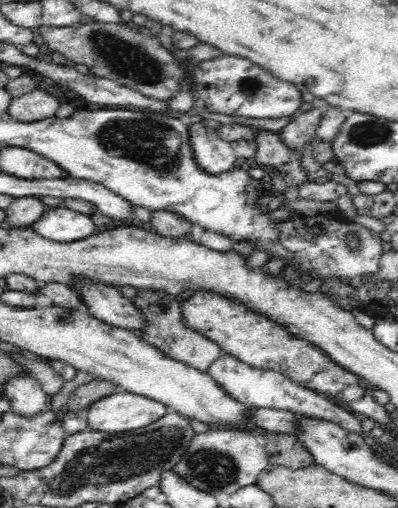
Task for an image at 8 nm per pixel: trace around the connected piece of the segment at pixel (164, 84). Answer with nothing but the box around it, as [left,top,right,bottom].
[39,23,182,102]

